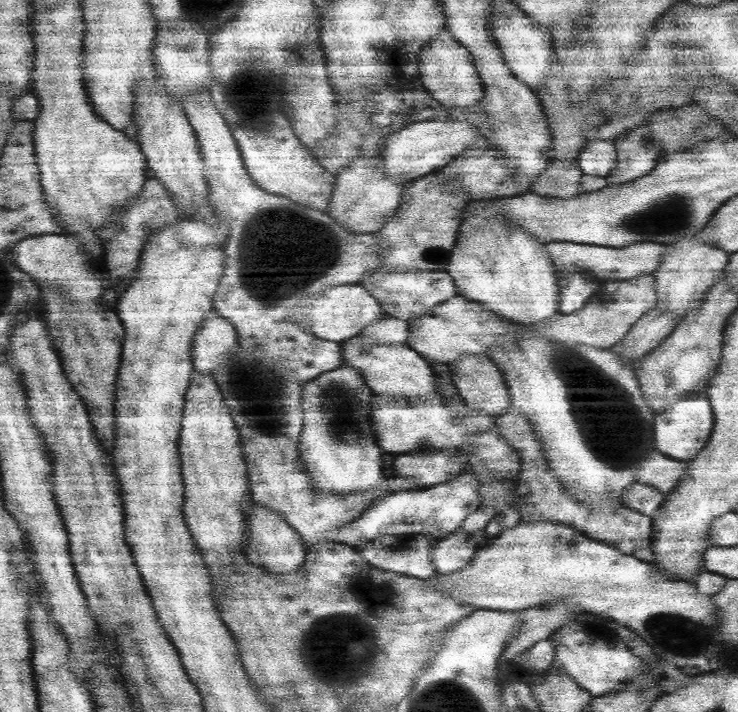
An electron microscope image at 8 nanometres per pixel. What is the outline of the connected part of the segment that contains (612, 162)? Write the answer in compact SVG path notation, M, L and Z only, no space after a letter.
M594 140L580 152L578 162L584 174L606 176L617 166L617 151L610 140Z

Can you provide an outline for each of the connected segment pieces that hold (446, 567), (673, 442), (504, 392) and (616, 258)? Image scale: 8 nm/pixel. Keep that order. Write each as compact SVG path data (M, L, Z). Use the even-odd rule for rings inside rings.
M458 530L436 540L429 557L436 572L446 574L467 565L478 549L468 542L468 533Z
M706 394L681 398L669 406L664 414L654 418L652 443L654 450L666 457L680 461L691 461L706 446L714 429L714 416Z
M484 353L464 354L459 359L450 361L448 366L452 372L450 376L454 380L453 383L456 384L458 392L468 407L476 409L479 414L494 418L506 414L506 409L511 404L511 396L503 379L503 373L488 355Z
M550 242L546 244L548 246L548 254L554 262L554 266L558 270L584 270L588 274L592 274L594 278L598 278L598 282L606 281L620 281L626 279L632 279L641 275L653 274L664 262L666 254L668 253L668 246L657 242L638 242L630 246L624 247L608 247L608 246L594 246L594 244L574 244L574 242Z

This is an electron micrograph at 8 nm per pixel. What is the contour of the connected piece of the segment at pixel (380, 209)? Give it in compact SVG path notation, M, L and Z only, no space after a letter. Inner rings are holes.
M360 160L360 162L352 164L348 170L340 172L338 178L335 178L333 193L326 213L344 230L354 235L371 237L398 210L403 185L404 183L398 184L393 179L378 175L375 170L370 170L364 165L364 160Z

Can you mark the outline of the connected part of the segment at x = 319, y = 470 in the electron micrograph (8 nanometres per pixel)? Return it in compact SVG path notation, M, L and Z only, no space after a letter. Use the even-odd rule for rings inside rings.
M349 366L324 372L308 380L308 388L304 388L304 414L308 414L308 418L304 418L300 435L300 455L318 490L326 494L344 494L367 491L378 486L380 470L384 470L384 449L376 444L371 425L369 410L374 396L361 374Z

